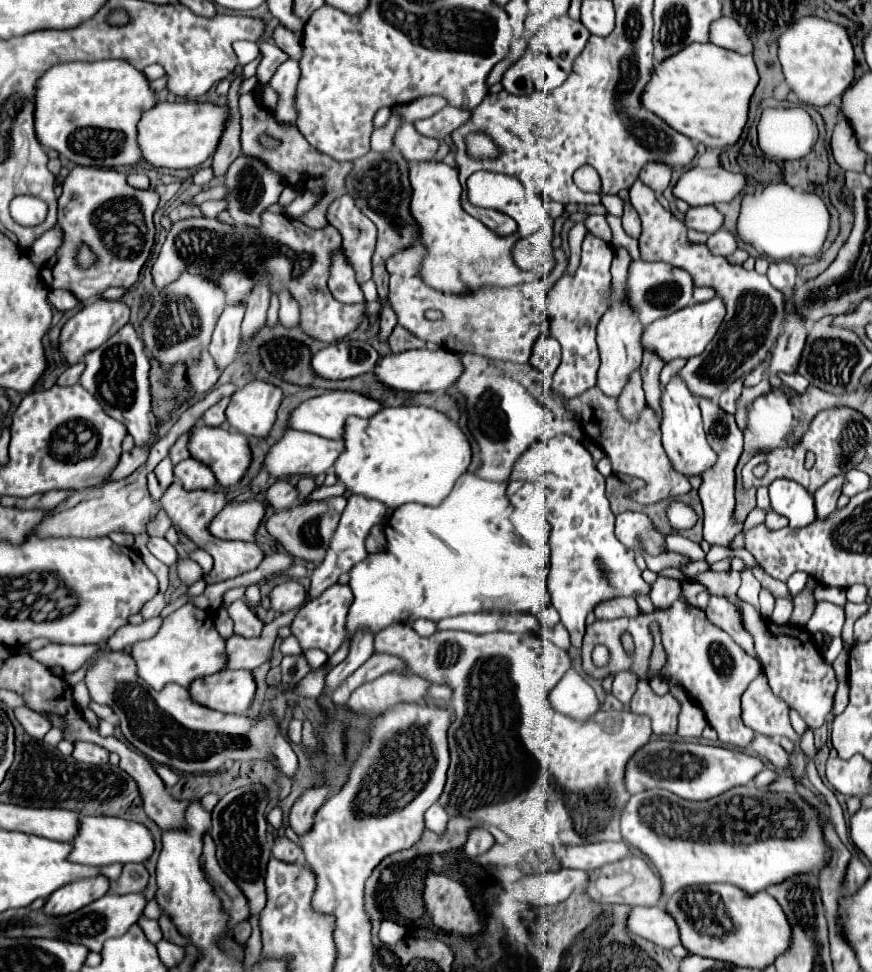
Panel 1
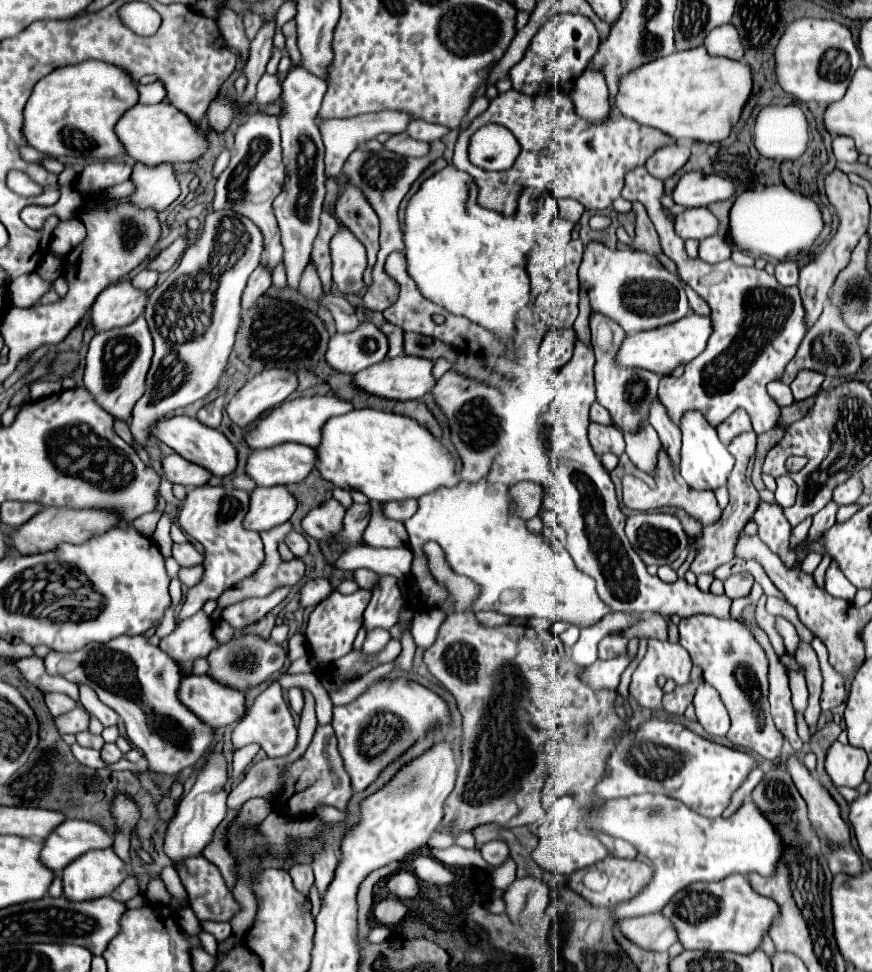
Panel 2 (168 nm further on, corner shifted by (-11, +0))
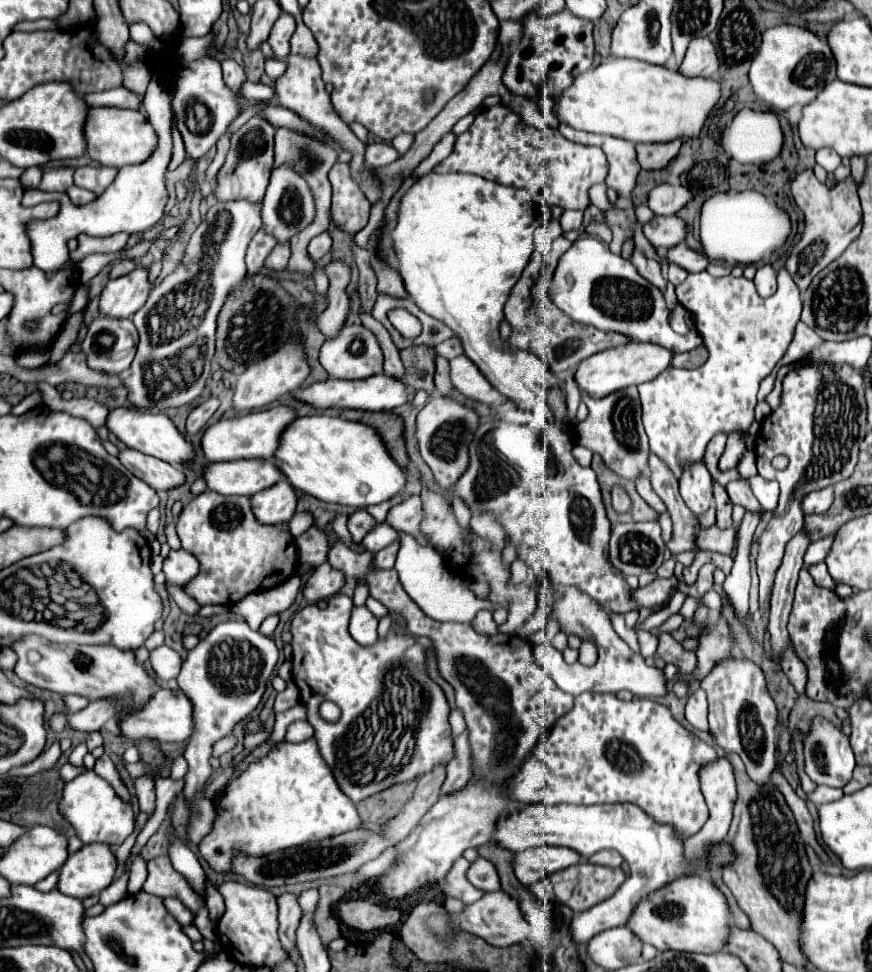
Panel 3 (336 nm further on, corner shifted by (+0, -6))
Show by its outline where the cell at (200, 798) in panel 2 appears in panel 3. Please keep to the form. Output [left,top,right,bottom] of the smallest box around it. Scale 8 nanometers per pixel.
[178,620,278,800]

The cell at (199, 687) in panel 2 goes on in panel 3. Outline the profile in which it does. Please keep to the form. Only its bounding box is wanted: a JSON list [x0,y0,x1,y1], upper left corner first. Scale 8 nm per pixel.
[118,688,192,744]

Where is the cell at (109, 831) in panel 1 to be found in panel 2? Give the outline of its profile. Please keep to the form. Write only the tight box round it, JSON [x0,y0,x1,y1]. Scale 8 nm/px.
[43,820,115,872]

